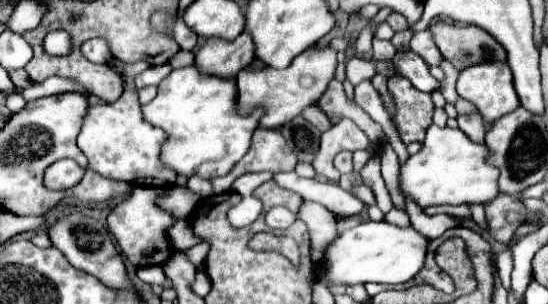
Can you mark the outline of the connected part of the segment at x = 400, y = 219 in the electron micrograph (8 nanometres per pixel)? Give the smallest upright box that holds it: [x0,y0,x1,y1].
[385,208,411,228]

